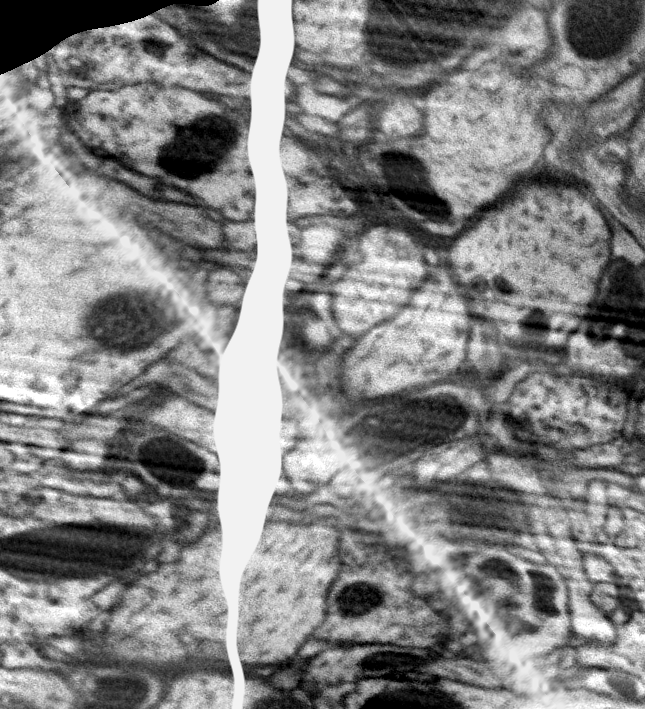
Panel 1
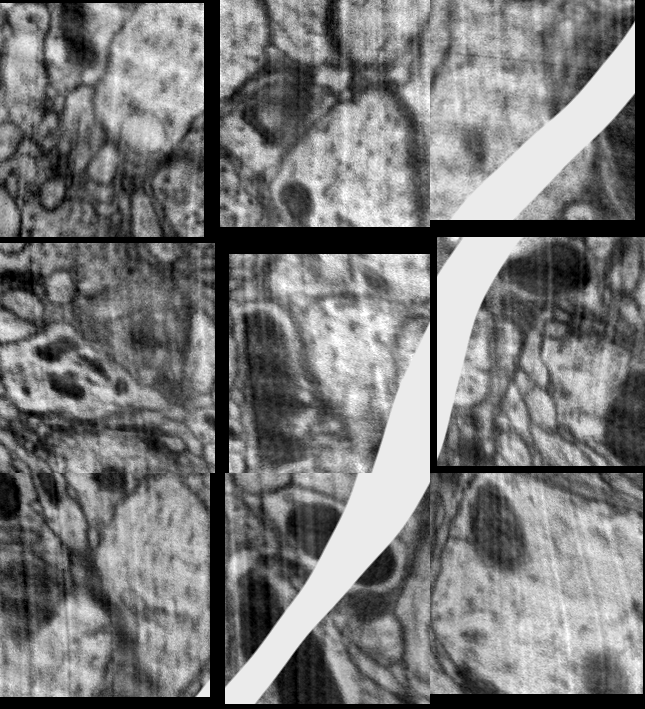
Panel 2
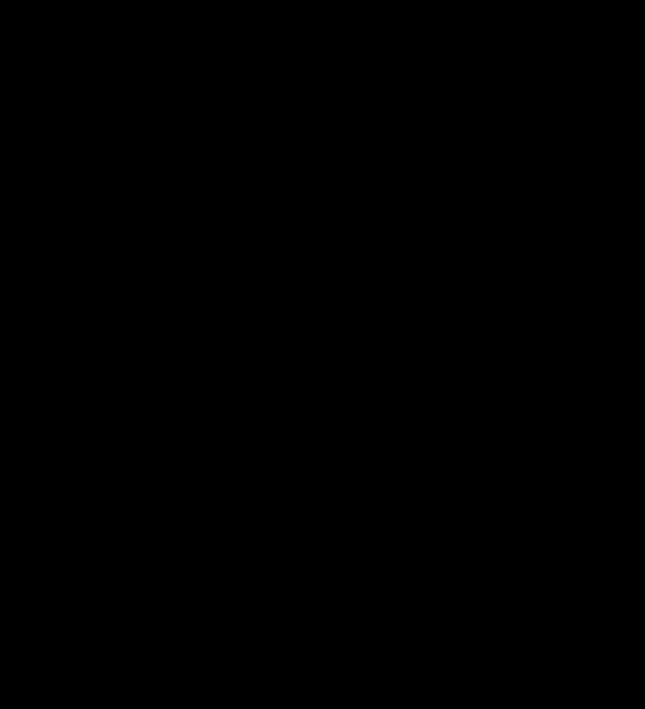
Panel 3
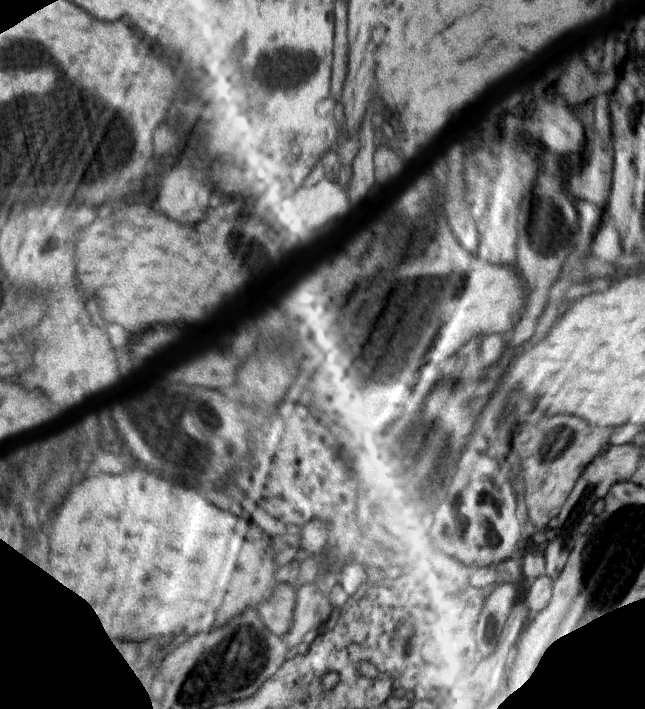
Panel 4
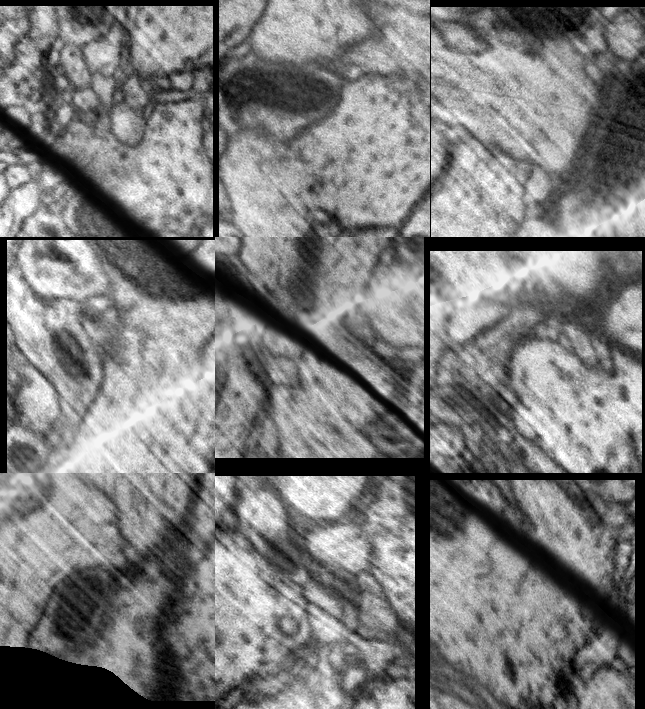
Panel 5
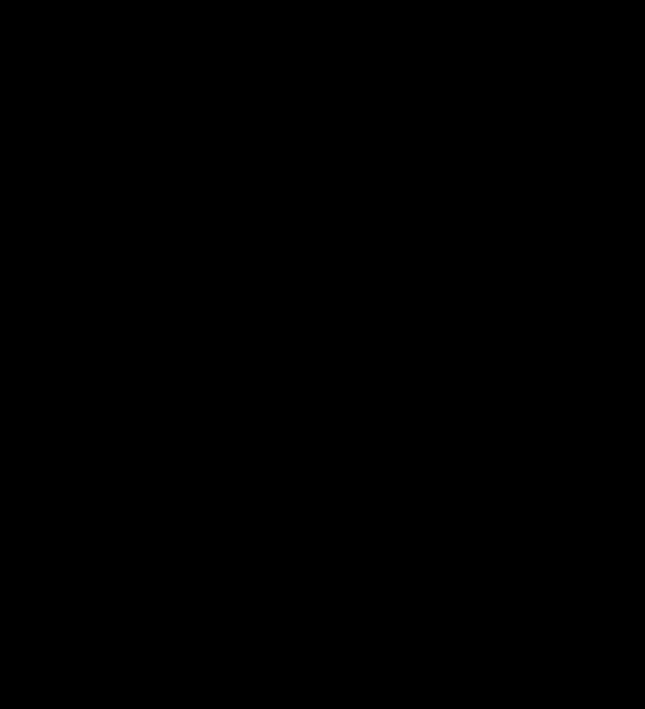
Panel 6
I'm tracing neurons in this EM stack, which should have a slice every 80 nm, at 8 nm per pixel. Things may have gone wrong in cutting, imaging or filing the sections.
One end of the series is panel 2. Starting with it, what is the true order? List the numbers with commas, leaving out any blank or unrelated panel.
2, 1, 4, 5

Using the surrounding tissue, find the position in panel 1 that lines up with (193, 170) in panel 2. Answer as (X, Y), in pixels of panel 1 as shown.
(602, 398)

